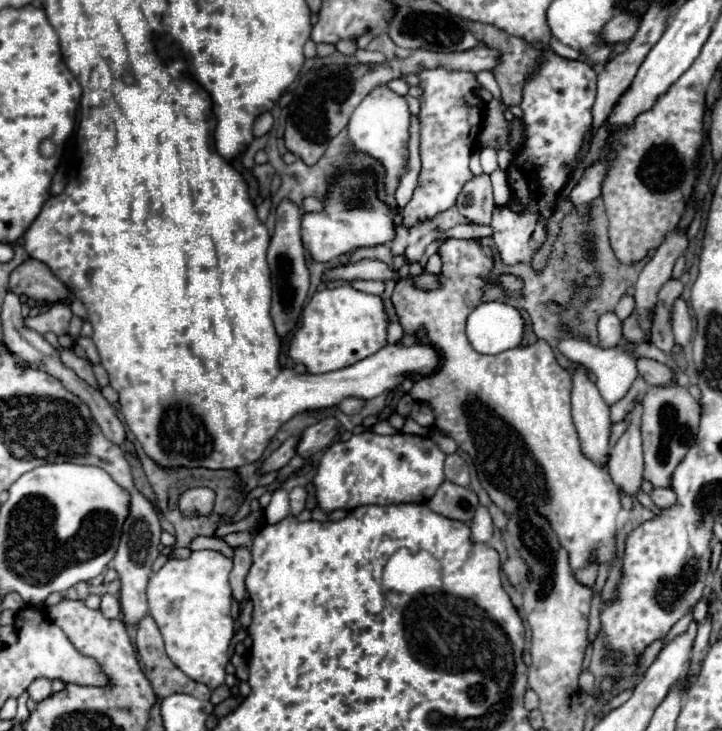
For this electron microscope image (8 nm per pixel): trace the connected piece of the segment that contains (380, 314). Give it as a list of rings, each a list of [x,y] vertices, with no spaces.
[[[350,284],[318,290],[302,310],[302,324],[296,330],[294,338],[290,340],[288,356],[296,364],[304,364],[308,374],[324,374],[324,372],[340,370],[340,368],[352,366],[358,360],[372,356],[372,354],[376,354],[376,350],[384,348],[386,346],[386,328],[388,328],[388,316],[386,316],[384,302],[380,296],[354,290]]]

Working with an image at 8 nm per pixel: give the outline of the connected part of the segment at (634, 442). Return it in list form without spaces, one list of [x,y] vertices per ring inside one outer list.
[[[636,402],[634,410],[626,414],[628,428],[618,438],[614,448],[610,450],[608,472],[614,484],[626,494],[636,494],[642,484],[642,440],[640,440],[640,418],[642,418],[642,402]]]

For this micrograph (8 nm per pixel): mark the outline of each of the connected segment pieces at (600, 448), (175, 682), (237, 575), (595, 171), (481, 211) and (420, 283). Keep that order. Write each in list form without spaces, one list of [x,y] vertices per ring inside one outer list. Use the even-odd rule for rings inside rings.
[[[578,366],[572,372],[572,418],[574,418],[574,426],[578,430],[578,436],[580,436],[582,452],[590,460],[606,464],[606,460],[608,460],[608,440],[610,440],[610,408],[602,400],[596,384],[588,378],[586,366]]]
[[[146,616],[138,624],[138,634],[136,634],[136,650],[138,658],[144,664],[146,676],[156,692],[158,698],[166,698],[170,694],[182,692],[190,694],[198,700],[208,700],[212,690],[206,684],[198,684],[196,680],[188,678],[164,652],[164,642],[162,634],[152,620],[152,616]]]
[[[236,546],[234,548],[234,556],[232,556],[234,568],[230,572],[230,586],[232,586],[232,596],[236,600],[242,600],[246,596],[246,588],[244,588],[244,578],[250,570],[252,564],[252,554],[248,546]]]
[[[596,162],[594,166],[590,166],[582,180],[574,186],[572,194],[570,194],[570,200],[574,202],[574,208],[578,212],[584,212],[590,208],[590,202],[594,198],[600,196],[600,186],[602,186],[602,180],[604,180],[604,174],[606,174],[606,164],[604,162]]]
[[[474,176],[468,180],[456,200],[458,212],[472,224],[488,224],[494,206],[496,204],[488,176]]]
[[[422,272],[418,276],[408,276],[412,280],[412,284],[420,290],[434,290],[440,286],[440,276],[438,274],[428,274],[428,272]]]

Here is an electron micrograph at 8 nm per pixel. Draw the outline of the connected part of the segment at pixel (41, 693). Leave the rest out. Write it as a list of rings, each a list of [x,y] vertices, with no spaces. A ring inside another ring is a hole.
[[[36,678],[30,686],[28,686],[28,694],[34,702],[40,702],[44,698],[48,698],[52,694],[52,688],[50,688],[50,682],[48,678]]]

